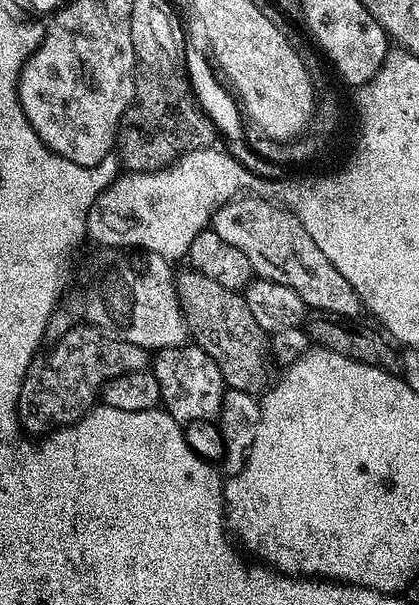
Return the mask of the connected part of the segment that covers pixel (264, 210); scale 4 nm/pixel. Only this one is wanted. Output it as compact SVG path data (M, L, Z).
M240 196L233 202L226 202L219 211L215 213L213 228L221 240L226 240L228 244L233 244L233 248L241 248L245 252L245 257L249 260L252 271L260 278L268 278L277 284L285 284L285 288L293 288L297 296L308 308L315 312L322 312L327 316L338 316L343 320L355 320L359 313L364 313L364 305L357 292L353 290L349 280L345 280L333 264L329 264L325 252L313 244L313 236L301 228L297 216L284 206L278 205L265 198L254 196Z

